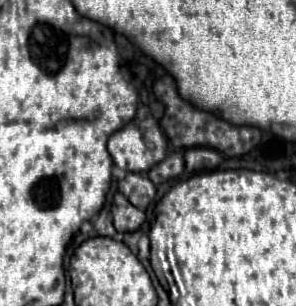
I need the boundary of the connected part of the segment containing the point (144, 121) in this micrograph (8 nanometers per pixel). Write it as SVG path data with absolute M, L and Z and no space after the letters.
M146 106L138 110L138 116L114 132L108 140L108 152L114 164L128 172L148 172L154 164L166 156L168 142Z

